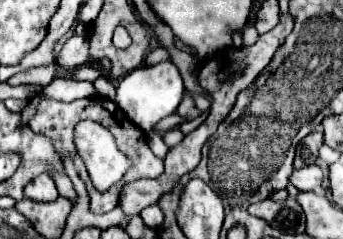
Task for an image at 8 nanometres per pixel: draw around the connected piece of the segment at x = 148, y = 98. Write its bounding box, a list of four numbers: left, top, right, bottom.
[116,61,185,131]

